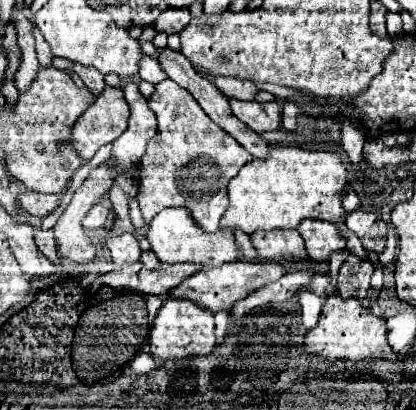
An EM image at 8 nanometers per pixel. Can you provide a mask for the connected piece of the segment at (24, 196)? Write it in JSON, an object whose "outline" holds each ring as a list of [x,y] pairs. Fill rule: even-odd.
{"outline":[[[35,191],[21,193],[21,209],[25,209],[29,215],[45,217],[59,205],[59,195],[43,195]]]}

